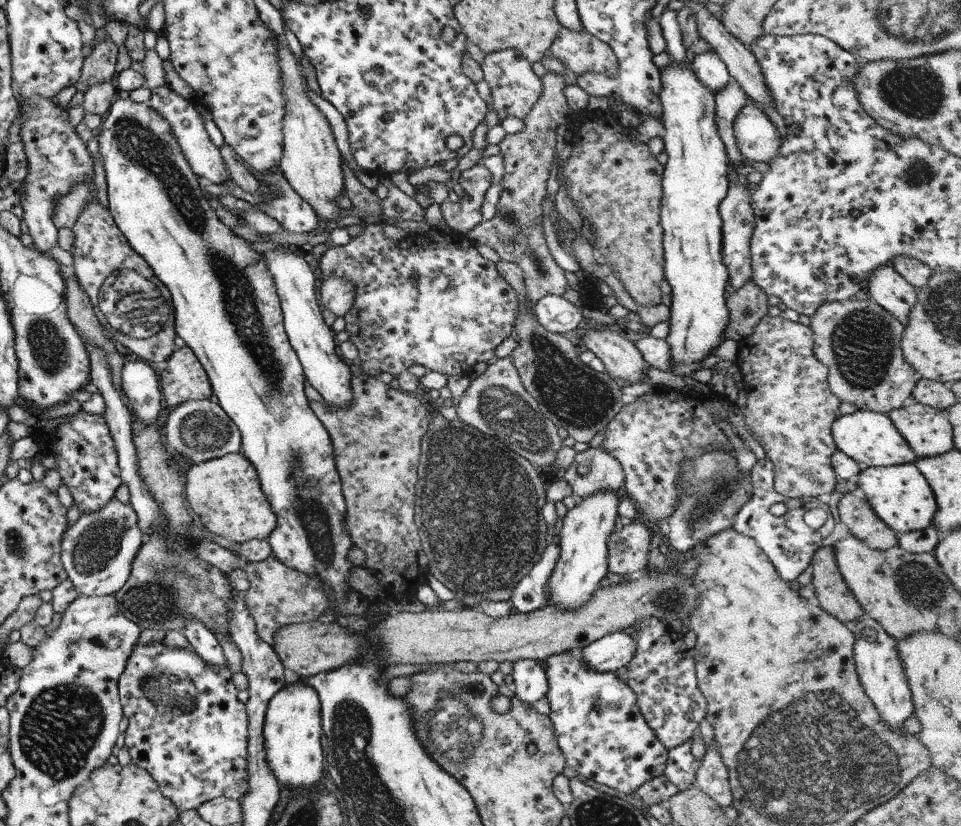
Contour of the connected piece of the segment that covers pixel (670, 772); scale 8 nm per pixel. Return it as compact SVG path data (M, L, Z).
M688 740L686 744L681 744L668 751L668 760L663 773L678 788L679 792L684 792L697 784L697 771L692 768L695 759L690 751L691 744L692 741Z

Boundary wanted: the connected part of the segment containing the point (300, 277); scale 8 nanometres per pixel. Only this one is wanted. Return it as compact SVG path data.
M270 250L263 252L262 256L264 262L268 264L268 270L274 276L284 318L284 330L300 359L306 380L318 390L329 405L348 408L354 400L352 374L348 365L338 355L335 333L322 318L322 310L316 296L317 270L307 256L299 256L289 250L276 250L276 252Z

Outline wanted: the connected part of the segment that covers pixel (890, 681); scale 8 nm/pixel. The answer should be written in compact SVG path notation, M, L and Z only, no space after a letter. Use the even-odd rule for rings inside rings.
M868 615L852 622L849 627L855 636L854 662L863 689L873 702L880 718L896 732L905 732L904 722L914 715L914 703L900 660L900 652L896 650L897 640Z

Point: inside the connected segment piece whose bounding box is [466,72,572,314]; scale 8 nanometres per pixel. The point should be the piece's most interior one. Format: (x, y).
(515, 232)

